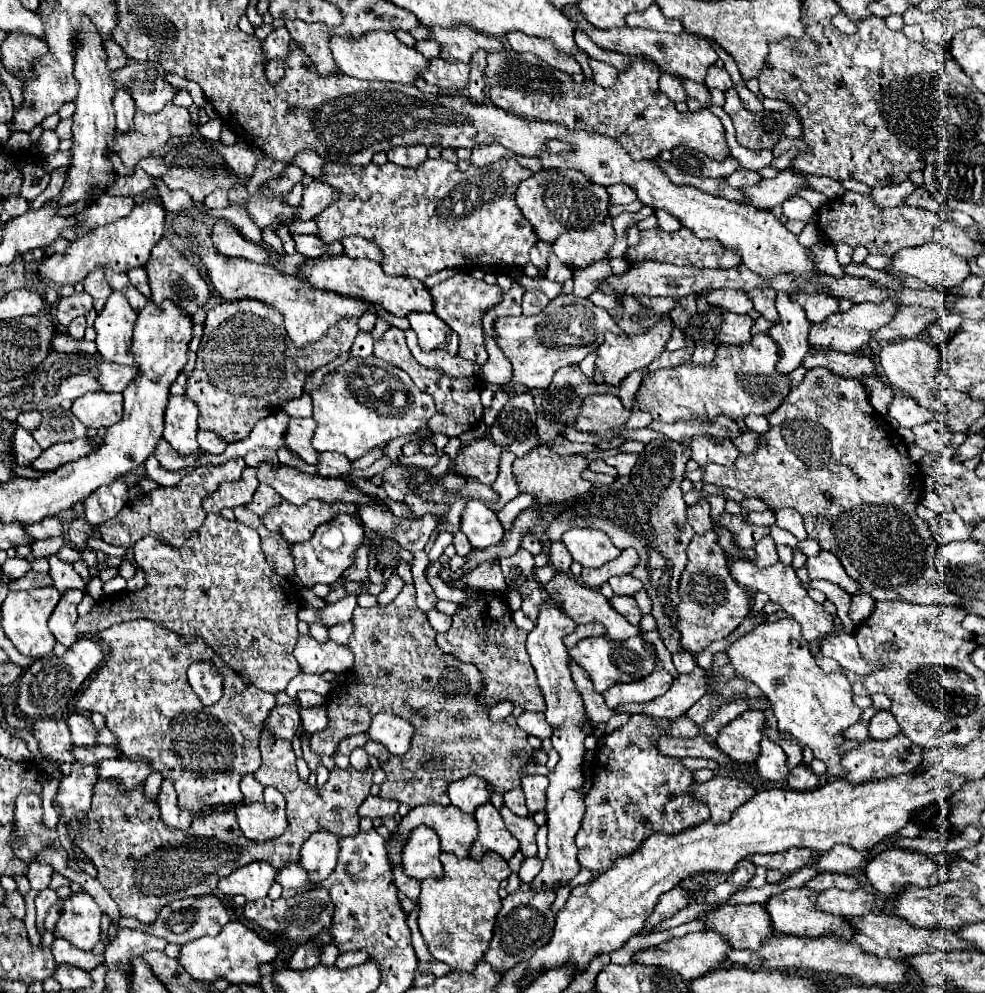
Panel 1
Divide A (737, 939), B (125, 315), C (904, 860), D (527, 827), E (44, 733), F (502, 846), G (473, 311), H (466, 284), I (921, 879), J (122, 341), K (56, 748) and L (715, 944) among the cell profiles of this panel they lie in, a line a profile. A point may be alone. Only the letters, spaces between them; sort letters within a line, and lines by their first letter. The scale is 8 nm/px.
A
B J
C I
D
E K
F
G H
L

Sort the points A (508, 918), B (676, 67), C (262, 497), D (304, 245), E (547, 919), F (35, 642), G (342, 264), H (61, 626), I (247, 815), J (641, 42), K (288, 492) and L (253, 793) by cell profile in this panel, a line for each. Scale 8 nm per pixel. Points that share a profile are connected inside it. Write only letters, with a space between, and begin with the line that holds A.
A E
B J
C
D
F
G
H
I
K
L

